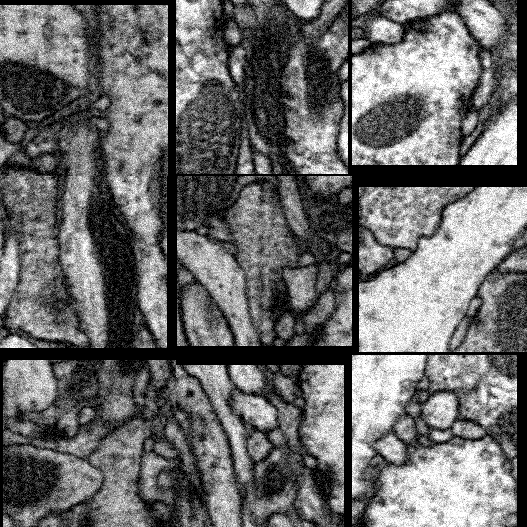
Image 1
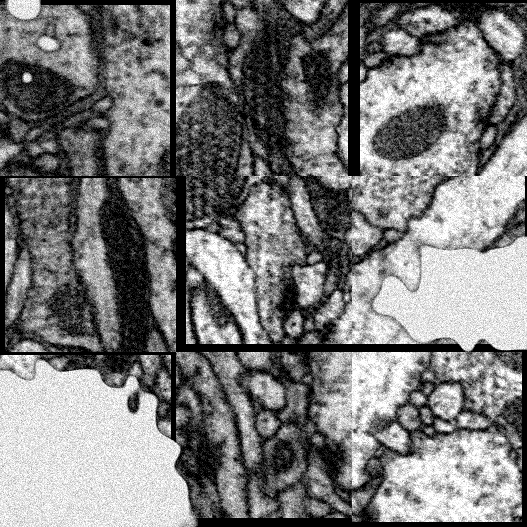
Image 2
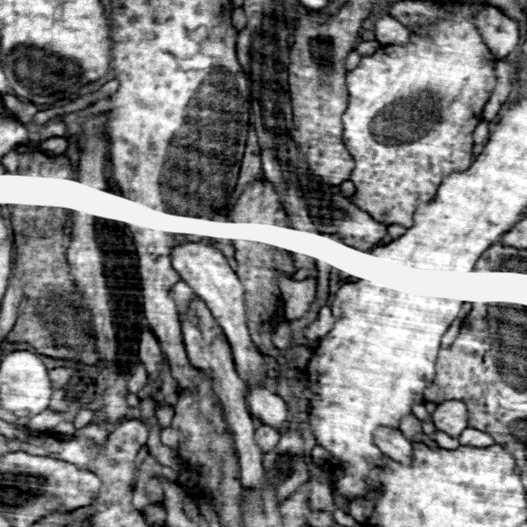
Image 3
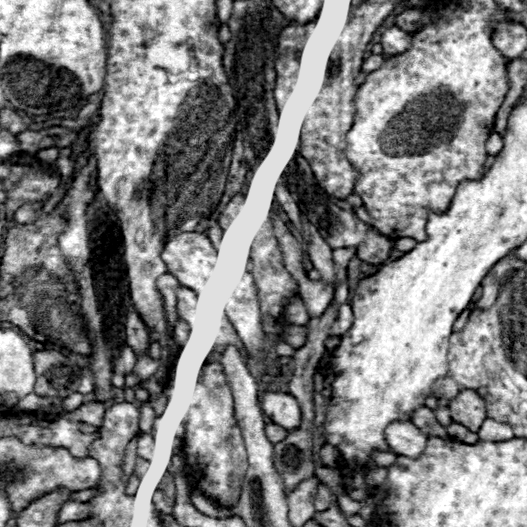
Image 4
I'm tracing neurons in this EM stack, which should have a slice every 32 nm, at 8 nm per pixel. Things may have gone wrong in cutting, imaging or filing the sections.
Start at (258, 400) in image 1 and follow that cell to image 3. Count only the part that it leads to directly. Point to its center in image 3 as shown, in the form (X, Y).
(271, 409)

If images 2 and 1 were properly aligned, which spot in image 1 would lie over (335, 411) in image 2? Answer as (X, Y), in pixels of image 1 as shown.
(328, 433)

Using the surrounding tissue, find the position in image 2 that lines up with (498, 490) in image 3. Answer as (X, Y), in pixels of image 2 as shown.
(495, 472)

